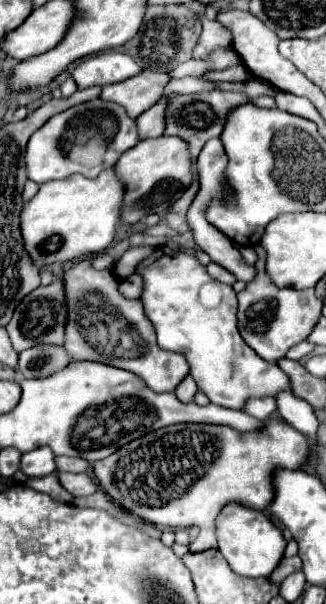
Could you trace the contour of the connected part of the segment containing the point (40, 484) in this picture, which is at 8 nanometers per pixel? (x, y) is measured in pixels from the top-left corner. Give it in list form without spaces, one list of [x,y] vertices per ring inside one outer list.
[[[57,473],[47,475],[47,477],[29,477],[27,479],[27,485],[35,491],[41,491],[41,493],[47,493],[49,497],[53,497],[55,501],[63,501],[63,503],[71,503],[73,497],[67,493],[67,491],[59,485],[59,477]]]

